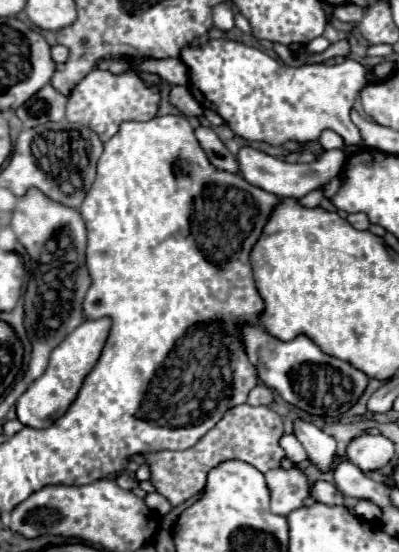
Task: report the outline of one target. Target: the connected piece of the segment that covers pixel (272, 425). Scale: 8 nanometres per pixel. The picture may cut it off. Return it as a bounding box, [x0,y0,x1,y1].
[146,405,284,507]

